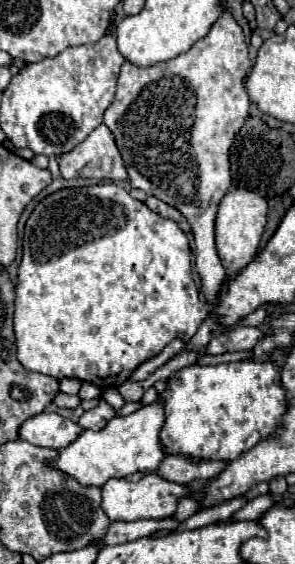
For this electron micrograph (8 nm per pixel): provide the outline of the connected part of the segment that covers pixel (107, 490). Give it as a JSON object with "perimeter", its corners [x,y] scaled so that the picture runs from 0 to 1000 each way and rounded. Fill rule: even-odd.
{"perimeter":[[[519,837],[512,840],[492,840],[471,855],[444,855],[444,851],[424,851],[424,848],[403,848],[403,851],[363,851],[349,862],[342,862],[342,879],[349,879],[349,890],[342,890],[342,901],[349,908],[363,911],[363,918],[376,926],[451,926],[451,922],[478,922],[478,918],[566,918],[566,915],[586,915],[593,901],[600,901],[600,887],[614,879],[634,879],[634,865],[614,858],[580,858],[539,844],[525,844]]]}

